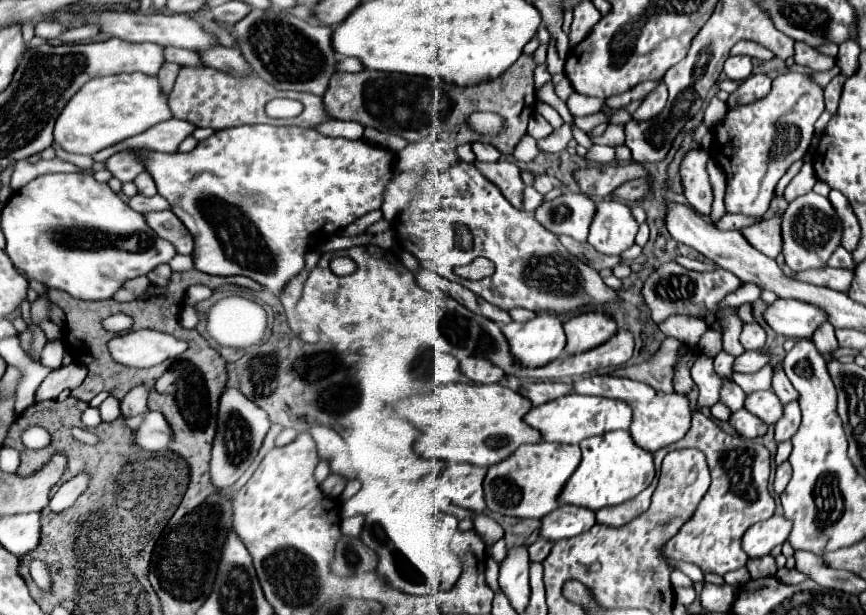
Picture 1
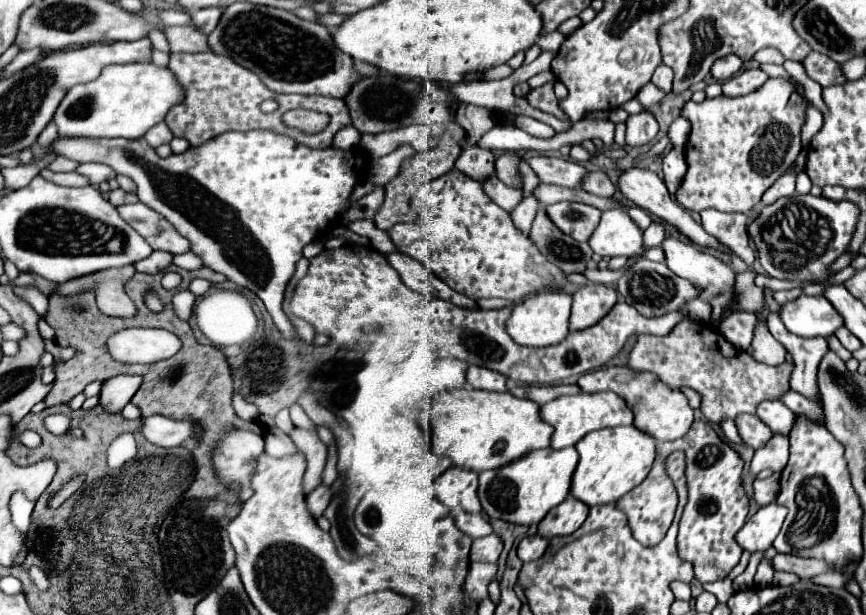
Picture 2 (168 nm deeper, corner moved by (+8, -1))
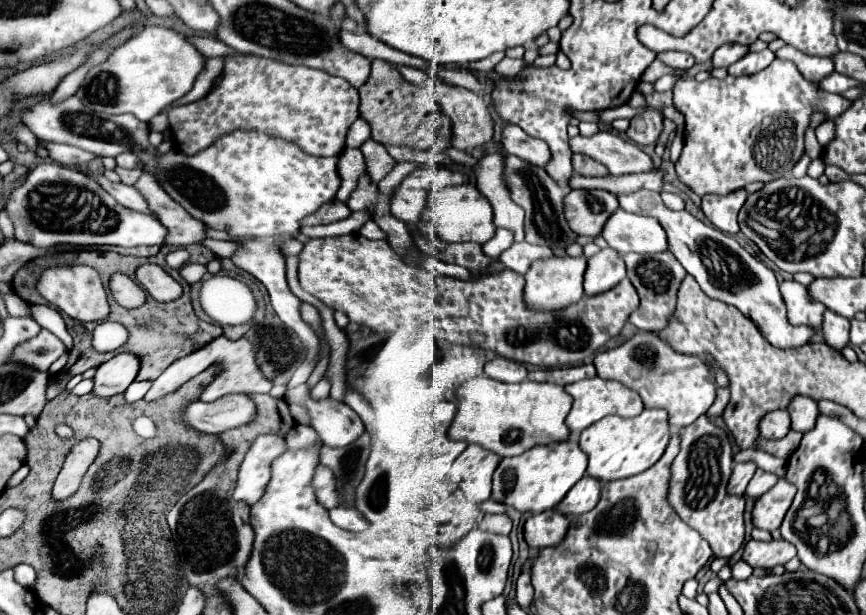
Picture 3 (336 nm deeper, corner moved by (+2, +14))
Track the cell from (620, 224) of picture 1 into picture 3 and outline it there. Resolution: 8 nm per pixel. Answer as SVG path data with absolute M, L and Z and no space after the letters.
M617 208L609 216L601 236L619 254L627 252L651 254L667 250L667 236L655 218L631 214L625 212L623 208Z

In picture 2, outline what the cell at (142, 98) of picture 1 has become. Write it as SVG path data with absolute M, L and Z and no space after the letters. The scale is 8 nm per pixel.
M155 63L109 65L99 79L69 89L53 119L63 137L139 139L153 125L161 123L171 107L183 103L183 91L185 89L177 83L169 67L159 67Z

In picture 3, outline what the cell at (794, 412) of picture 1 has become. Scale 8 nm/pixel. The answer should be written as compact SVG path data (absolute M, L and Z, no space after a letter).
M739 462L735 464L733 468L733 474L731 474L731 480L729 480L729 492L731 494L745 494L745 488L747 488L747 482L753 478L757 470L757 464L755 462Z

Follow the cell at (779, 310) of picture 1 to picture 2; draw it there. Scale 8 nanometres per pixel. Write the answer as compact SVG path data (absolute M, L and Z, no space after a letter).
M801 295L785 303L781 319L791 333L801 337L829 337L843 325L839 311L823 295Z

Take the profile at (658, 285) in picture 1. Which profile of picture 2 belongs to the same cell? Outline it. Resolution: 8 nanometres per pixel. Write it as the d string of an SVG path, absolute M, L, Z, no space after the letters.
M639 259L637 263L629 265L617 281L617 289L621 297L645 317L659 317L669 311L677 311L679 305L697 297L697 289L689 281L679 279L673 271L669 271L665 263L653 263L647 259Z

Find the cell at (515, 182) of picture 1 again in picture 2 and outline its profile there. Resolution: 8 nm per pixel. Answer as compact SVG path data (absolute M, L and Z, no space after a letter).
M463 137L461 141L461 155L457 157L455 167L459 171L463 171L465 175L483 181L491 175L495 175L495 157L489 149L479 147L477 143L469 143L467 137Z

